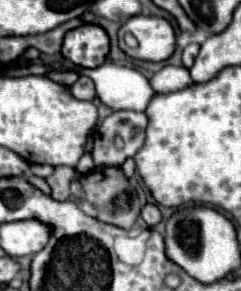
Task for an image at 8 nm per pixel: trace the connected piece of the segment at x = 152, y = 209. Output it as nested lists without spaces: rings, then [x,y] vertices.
[[[146,204],[144,208],[142,208],[142,218],[144,218],[144,222],[152,228],[152,226],[156,226],[158,222],[160,222],[160,210],[158,210],[158,206],[154,206],[154,204]]]

